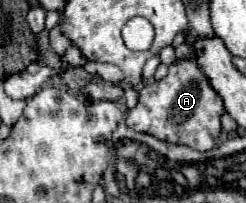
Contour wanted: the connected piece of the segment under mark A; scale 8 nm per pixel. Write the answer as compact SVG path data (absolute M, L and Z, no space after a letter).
M176 60L168 68L166 78L154 84L146 84L140 90L138 104L126 114L126 126L136 132L156 136L158 140L190 146L194 150L204 152L214 146L214 138L220 134L222 112L224 112L222 98L212 90L210 82L198 70L196 62Z

